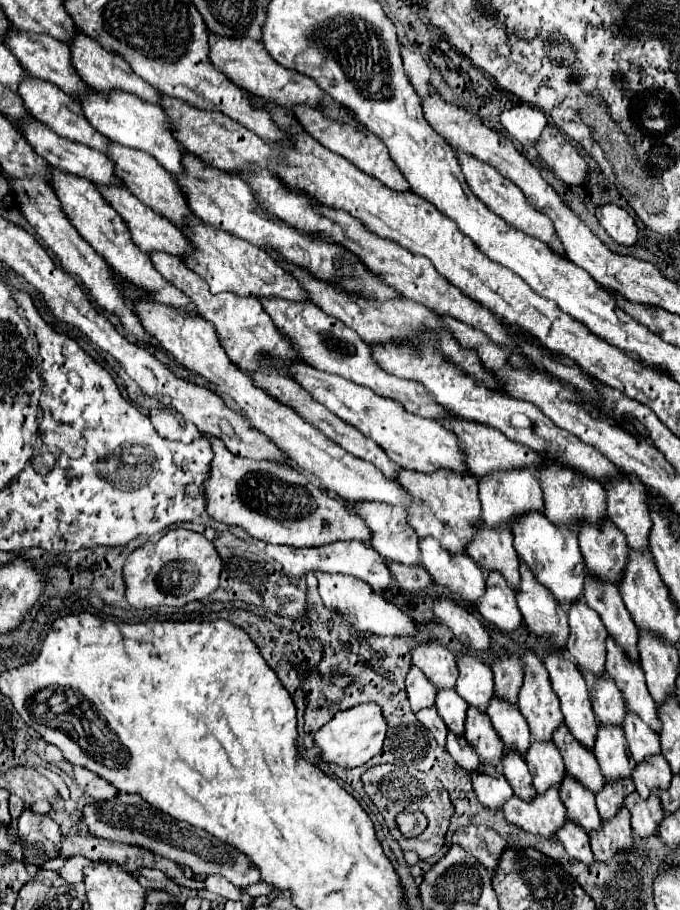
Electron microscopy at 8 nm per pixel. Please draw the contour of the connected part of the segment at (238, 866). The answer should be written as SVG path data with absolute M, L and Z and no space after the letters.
M118 793L114 799L94 801L90 805L84 805L82 823L88 827L88 831L94 837L112 839L112 841L128 843L128 845L140 845L160 857L180 863L182 867L190 867L194 873L206 873L206 875L218 873L226 877L238 889L244 889L260 881L258 869L250 865L250 859L244 853L238 853L238 849L234 849L232 845L226 845L224 841L218 841L214 835L206 833L204 829L192 827L184 821L178 821L154 809L152 805L146 805L146 801L142 801L142 797L138 795Z

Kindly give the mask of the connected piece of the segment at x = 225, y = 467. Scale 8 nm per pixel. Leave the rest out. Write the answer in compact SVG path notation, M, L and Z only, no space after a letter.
M212 435L202 437L212 441L212 471L206 481L206 509L224 525L240 525L248 535L292 547L318 547L332 541L362 541L370 543L370 529L354 515L342 499L330 497L324 489L310 483L292 467L278 467L272 461L252 461L232 455L220 439Z

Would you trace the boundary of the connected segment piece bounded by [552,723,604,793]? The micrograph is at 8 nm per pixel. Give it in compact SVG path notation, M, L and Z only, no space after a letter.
M564 723L554 731L552 741L556 743L556 747L560 749L564 757L566 771L572 777L576 777L580 783L584 783L590 791L594 793L600 791L604 781L602 781L602 771L598 769L598 761L594 753L586 749L580 741L576 741Z

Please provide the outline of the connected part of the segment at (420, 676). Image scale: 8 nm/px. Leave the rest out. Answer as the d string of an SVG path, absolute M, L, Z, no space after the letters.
M412 665L410 671L408 671L406 695L408 695L408 701L412 705L412 711L418 711L418 709L434 705L436 689L434 689L434 685L430 685L426 675L416 665Z

